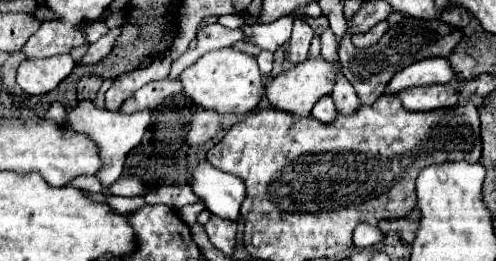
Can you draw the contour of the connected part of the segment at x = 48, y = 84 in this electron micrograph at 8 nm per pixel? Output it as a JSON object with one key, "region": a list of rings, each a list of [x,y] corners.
{"region":[[[69,54],[51,56],[45,60],[25,60],[17,72],[17,84],[27,94],[47,94],[55,90],[73,68],[75,62]]]}

